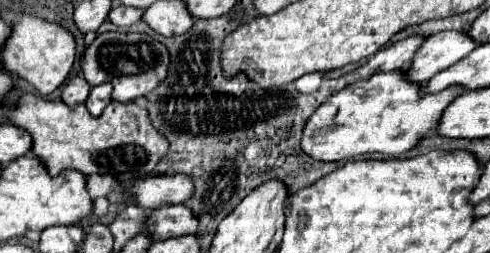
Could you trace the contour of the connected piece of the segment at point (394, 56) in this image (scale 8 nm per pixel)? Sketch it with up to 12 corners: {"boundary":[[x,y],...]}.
{"boundary":[[409,35],[375,53],[345,83],[375,71],[407,69],[425,35]]}

